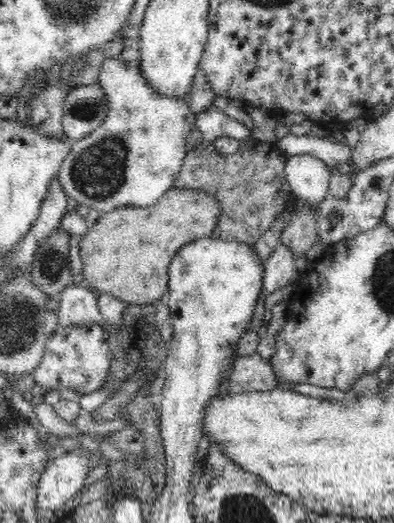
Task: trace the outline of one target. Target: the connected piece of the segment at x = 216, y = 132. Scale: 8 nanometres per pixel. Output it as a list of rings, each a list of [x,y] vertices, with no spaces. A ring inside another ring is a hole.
[[[214,105],[200,112],[196,115],[196,129],[202,134],[204,141],[213,142],[223,136],[239,141],[250,137],[251,130],[230,119]]]

